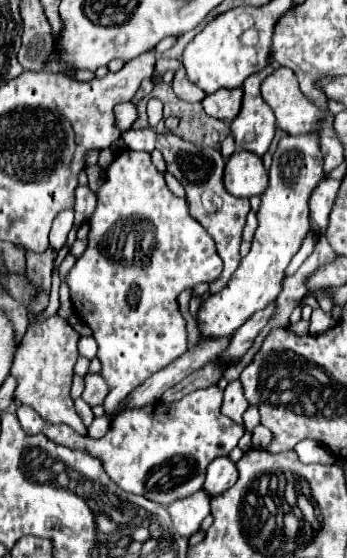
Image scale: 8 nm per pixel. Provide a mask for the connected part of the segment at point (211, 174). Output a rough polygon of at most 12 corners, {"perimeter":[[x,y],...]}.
{"perimeter":[[158,135],[168,173],[224,261],[216,293],[240,263],[250,201],[224,189],[220,151]]}

